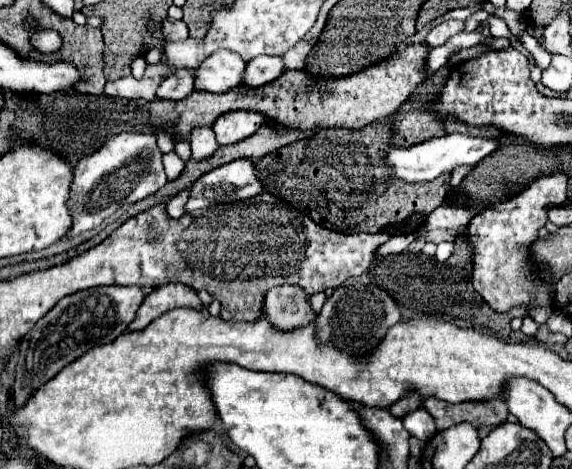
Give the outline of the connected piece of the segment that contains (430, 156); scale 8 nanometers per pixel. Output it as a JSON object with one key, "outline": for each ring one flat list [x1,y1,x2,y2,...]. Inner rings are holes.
{"outline":[[454,133,454,135,444,135,444,137,438,137,438,139,424,141,422,145,414,145,414,147,408,147,408,149,392,147,390,153,384,159,392,165,392,171,402,181,410,181,410,183,432,181,442,173,452,173,454,167,458,167,458,165,474,167,486,155,490,155,498,147,498,143,500,143,500,137,490,139,490,137,470,137,470,135]]}

